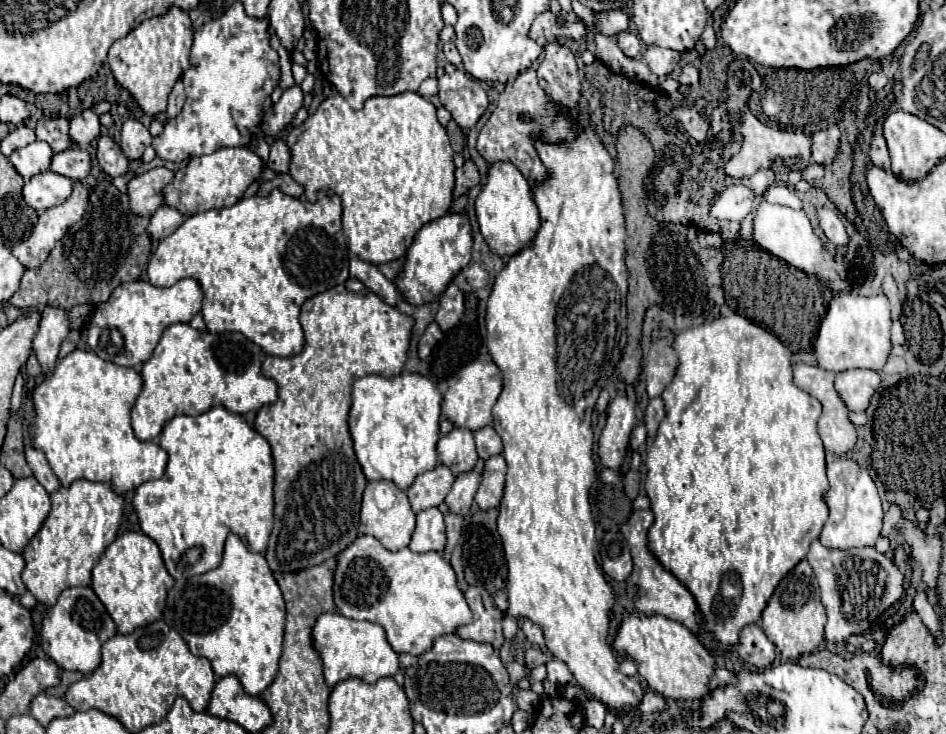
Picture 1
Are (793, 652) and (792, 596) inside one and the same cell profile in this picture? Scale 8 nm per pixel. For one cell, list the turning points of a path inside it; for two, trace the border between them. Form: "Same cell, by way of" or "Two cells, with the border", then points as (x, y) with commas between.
Same cell, by way of (798, 621)

